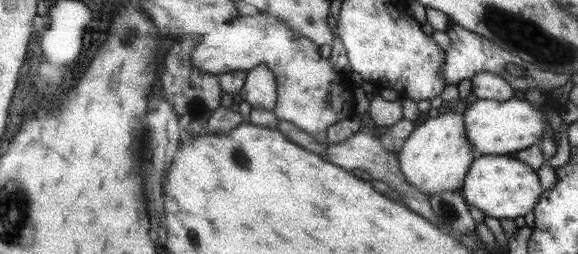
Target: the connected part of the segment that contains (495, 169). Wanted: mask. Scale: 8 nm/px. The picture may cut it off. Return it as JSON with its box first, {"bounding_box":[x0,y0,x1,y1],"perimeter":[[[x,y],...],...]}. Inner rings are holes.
{"bounding_box":[459,156,545,220],"perimeter":[[[477,156],[465,176],[463,186],[459,188],[469,206],[479,208],[485,216],[495,220],[517,220],[535,208],[541,194],[545,192],[539,180],[537,170],[527,166],[515,156]]]}

